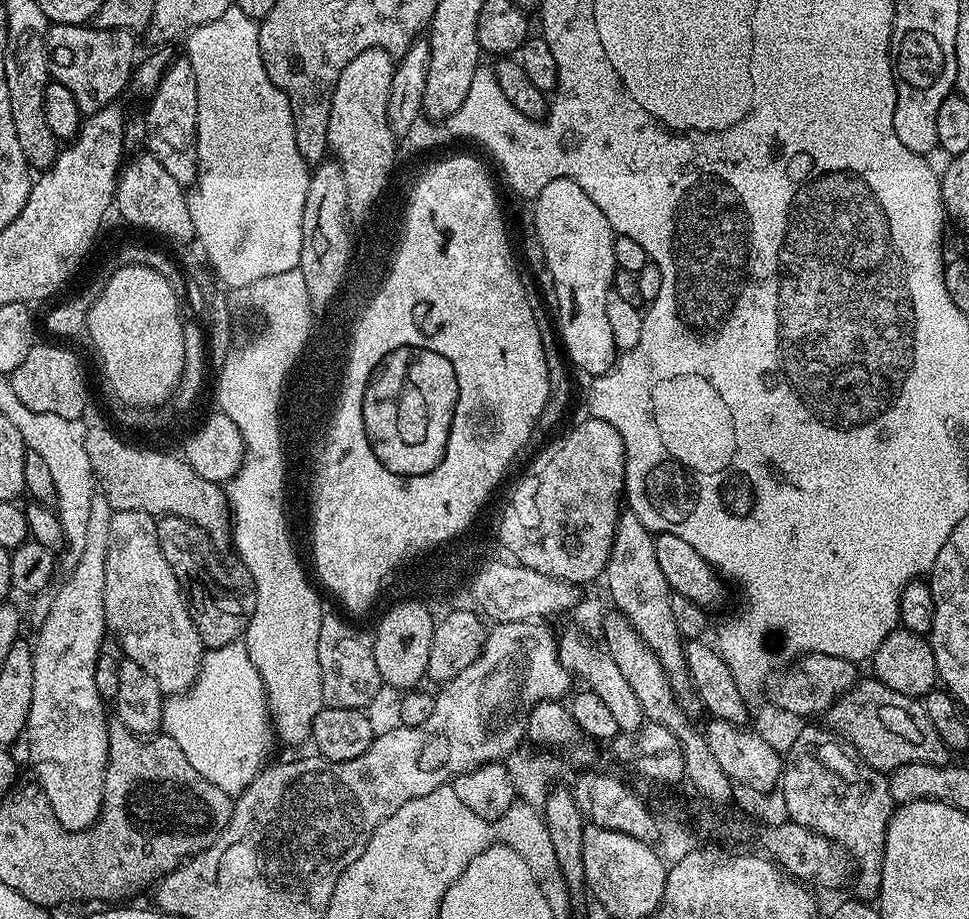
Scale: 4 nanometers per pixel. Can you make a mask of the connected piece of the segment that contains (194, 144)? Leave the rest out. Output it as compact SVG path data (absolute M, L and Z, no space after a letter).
M173 59L164 71L162 82L151 93L152 100L146 107L148 118L147 151L162 164L163 169L183 186L196 183L198 174L198 82L194 82L194 66L191 59Z

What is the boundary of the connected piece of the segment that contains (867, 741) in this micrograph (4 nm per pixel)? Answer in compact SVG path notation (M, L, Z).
M872 676L866 680L859 679L851 690L836 700L828 709L826 719L830 724L828 726L851 746L860 759L872 769L878 769L885 774L890 774L898 766L910 765L914 762L942 765L950 758L950 749L939 737L924 708L923 701L917 697L900 694Z

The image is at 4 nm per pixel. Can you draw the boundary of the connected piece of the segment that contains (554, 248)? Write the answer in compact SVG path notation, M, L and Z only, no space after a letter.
M570 178L546 182L534 198L532 212L536 236L554 278L551 291L556 295L556 316L560 319L558 340L563 355L573 369L581 368L588 378L606 374L618 359L614 333L606 319L606 298L612 291L617 270L614 258L617 235L610 222L606 222L606 214L590 202L590 194Z

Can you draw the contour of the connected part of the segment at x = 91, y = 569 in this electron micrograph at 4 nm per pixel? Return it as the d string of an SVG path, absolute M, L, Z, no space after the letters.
M97 494L94 502L90 502L90 519L86 526L86 550L82 550L82 558L67 573L68 581L61 586L60 590L52 599L52 606L48 611L43 623L38 626L40 634L34 639L34 698L30 698L30 718L26 729L26 741L28 740L28 756L32 759L32 768L36 771L35 783L43 788L50 806L54 810L54 818L62 822L66 830L81 832L86 830L96 822L100 813L104 810L104 779L106 778L106 766L108 765L108 726L110 716L104 713L106 701L98 694L98 686L94 686L94 666L98 662L100 653L105 647L104 636L108 632L108 623L106 622L106 610L104 609L104 587L106 586L106 554L107 544L110 542L110 518L113 514L113 508L110 506L108 499L103 494Z

